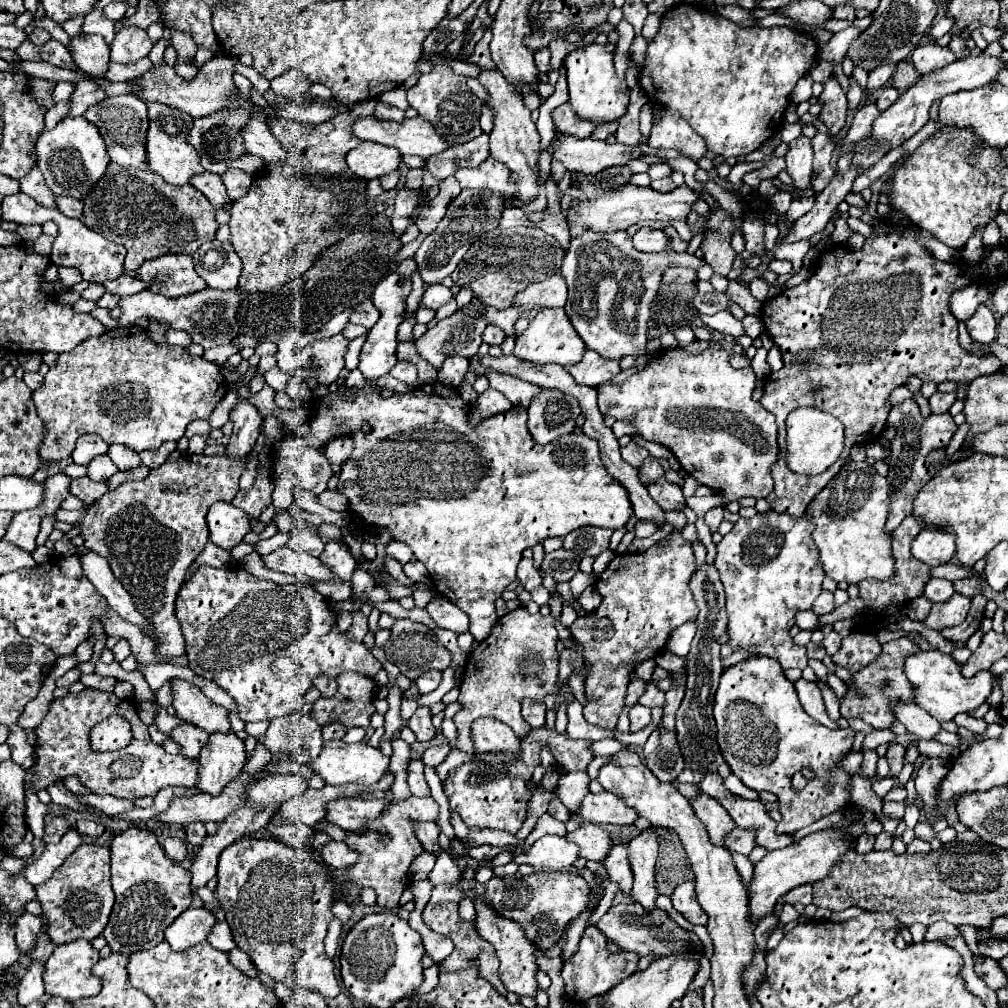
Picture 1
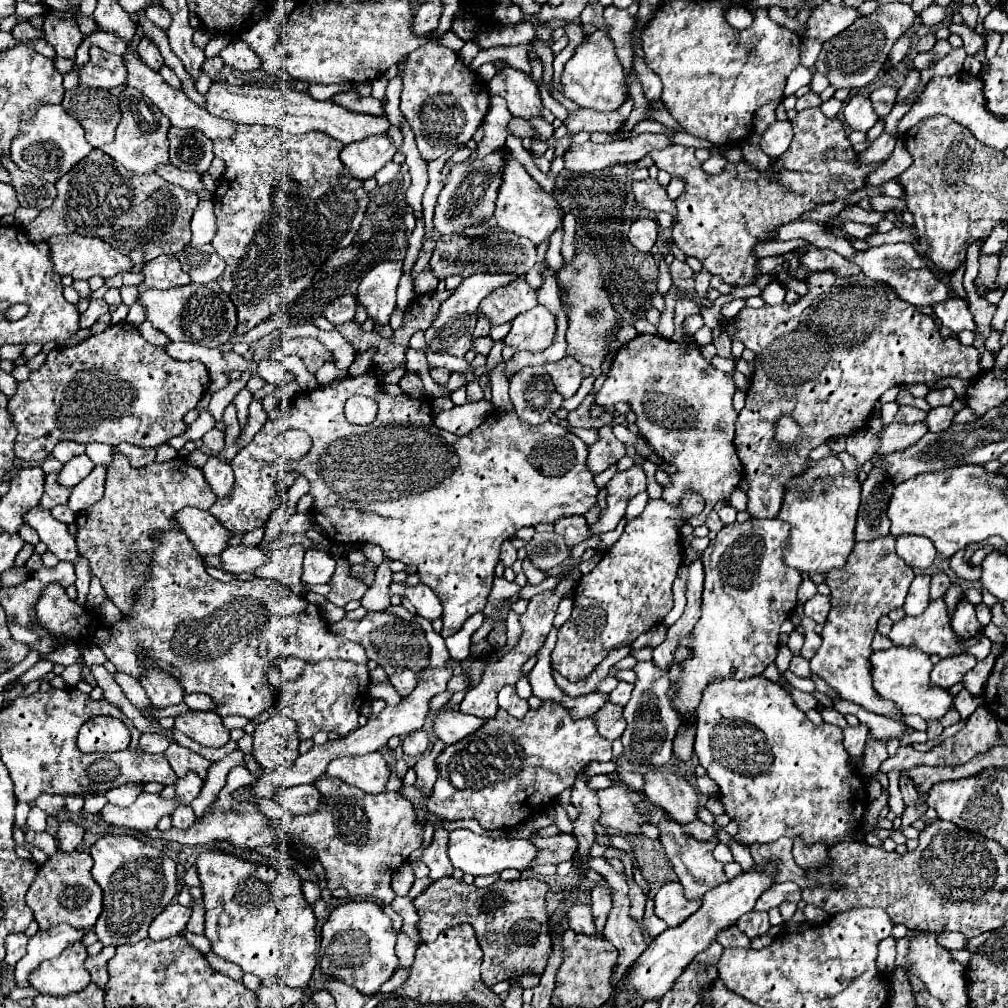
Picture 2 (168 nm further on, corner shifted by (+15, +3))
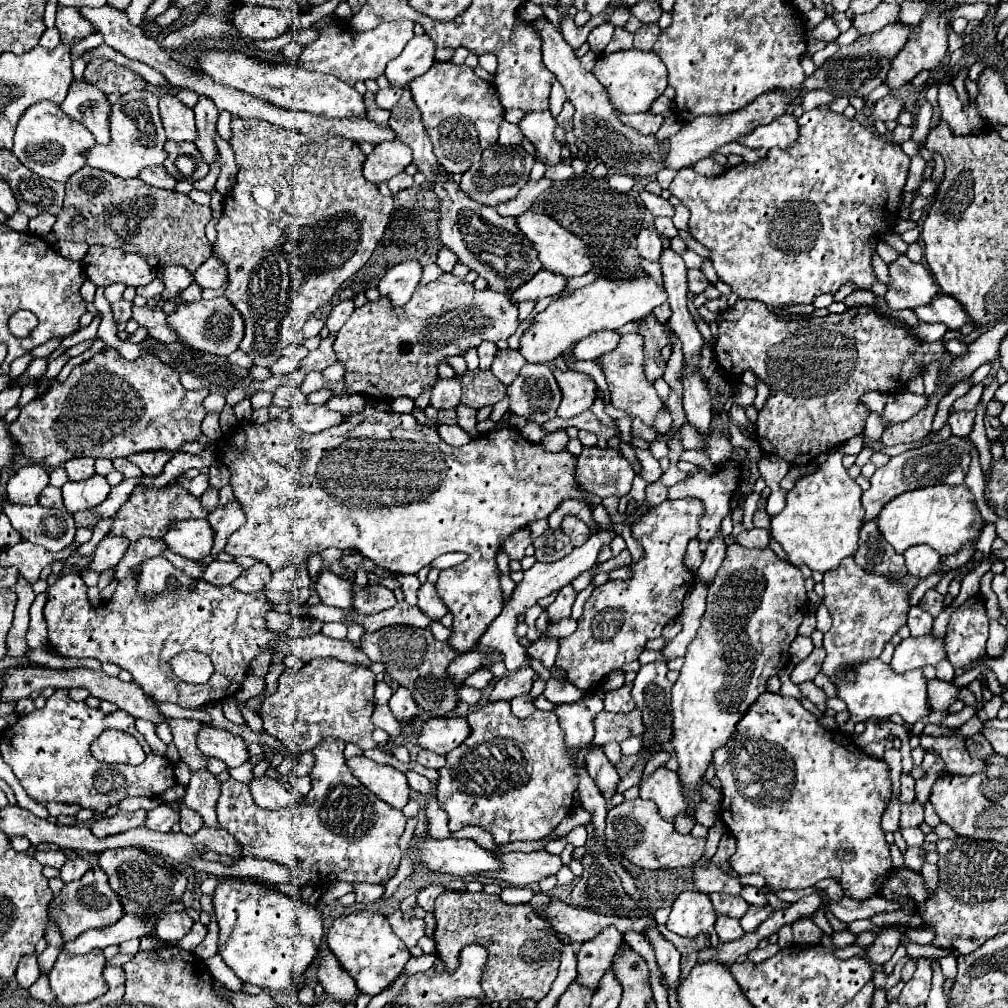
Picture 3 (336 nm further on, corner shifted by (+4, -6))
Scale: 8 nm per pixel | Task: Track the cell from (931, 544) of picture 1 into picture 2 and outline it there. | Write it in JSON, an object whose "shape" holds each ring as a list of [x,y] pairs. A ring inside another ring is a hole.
{"shape":[[[899,536],[897,554],[913,568],[927,568],[933,564],[935,546],[925,536]]]}

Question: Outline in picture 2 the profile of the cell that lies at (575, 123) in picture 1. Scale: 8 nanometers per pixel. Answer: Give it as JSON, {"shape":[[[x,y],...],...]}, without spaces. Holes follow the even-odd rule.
{"shape":[[[579,110],[577,114],[569,114],[563,122],[569,134],[577,134],[581,130],[593,132],[617,132],[623,118],[619,112],[595,112],[595,110]]]}

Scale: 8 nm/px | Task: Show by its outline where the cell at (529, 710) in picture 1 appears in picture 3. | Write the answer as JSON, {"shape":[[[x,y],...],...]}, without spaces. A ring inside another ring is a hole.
{"shape":[[[530,695],[516,697],[516,699],[510,701],[510,705],[512,705],[512,715],[516,715],[518,719],[526,719],[534,711],[534,701],[532,701]]]}

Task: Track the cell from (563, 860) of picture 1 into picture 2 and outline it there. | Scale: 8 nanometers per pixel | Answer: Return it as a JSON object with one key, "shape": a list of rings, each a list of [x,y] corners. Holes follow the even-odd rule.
{"shape":[[[457,828],[449,834],[449,860],[455,868],[469,872],[473,876],[485,876],[485,874],[499,874],[507,868],[517,868],[517,870],[529,870],[531,862],[537,856],[537,848],[531,844],[527,838],[489,838],[489,836],[479,836],[473,834],[471,830]]]}

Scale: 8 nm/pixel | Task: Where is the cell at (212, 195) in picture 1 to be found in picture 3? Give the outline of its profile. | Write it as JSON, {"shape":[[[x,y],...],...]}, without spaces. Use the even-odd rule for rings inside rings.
{"shape":[[[146,167],[138,173],[138,179],[144,181],[146,185],[160,187],[160,189],[174,189],[176,179],[172,179],[162,167]]]}

